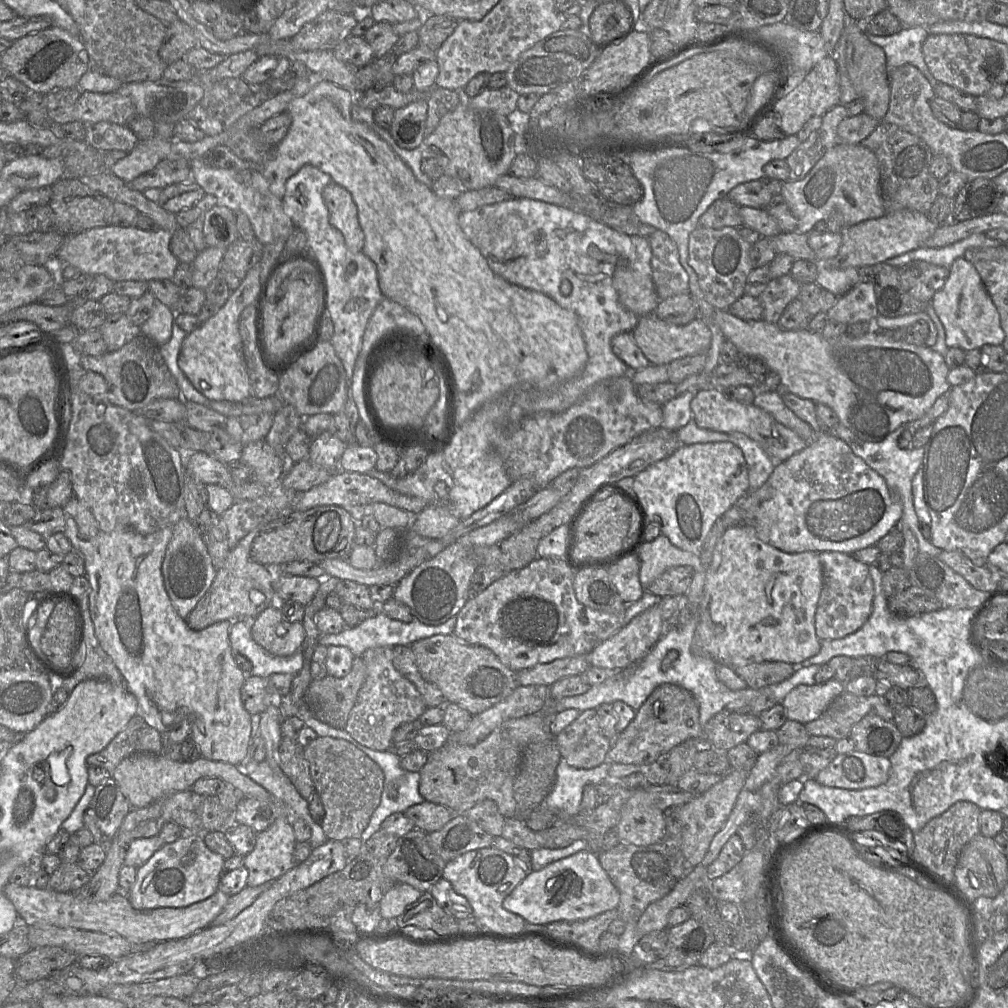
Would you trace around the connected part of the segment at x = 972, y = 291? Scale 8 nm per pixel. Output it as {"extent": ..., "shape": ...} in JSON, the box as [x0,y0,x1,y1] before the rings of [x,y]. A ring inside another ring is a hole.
{"extent":[931,258,1005,351],"shape":[[[957,258],[949,269],[949,275],[943,287],[931,299],[931,305],[945,330],[947,346],[961,348],[964,351],[980,349],[984,345],[1001,345],[1005,333],[1000,326],[1000,316],[989,293],[987,292],[976,268],[965,259]]]}

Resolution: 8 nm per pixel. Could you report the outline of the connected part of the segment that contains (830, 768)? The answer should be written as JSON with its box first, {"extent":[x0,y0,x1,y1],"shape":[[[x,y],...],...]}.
{"extent":[815,751,891,789],"shape":[[[861,751],[837,754],[832,762],[821,770],[815,780],[824,786],[842,789],[863,789],[885,783],[890,775],[891,762],[888,757],[875,756]]]}

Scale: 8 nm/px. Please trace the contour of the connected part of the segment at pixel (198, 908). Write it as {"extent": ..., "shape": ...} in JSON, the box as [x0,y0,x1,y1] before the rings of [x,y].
{"extent":[4,881,229,943],"shape":[[[10,881],[4,887],[4,894],[17,910],[19,922],[28,926],[42,924],[118,934],[132,943],[161,943],[191,936],[209,927],[229,900],[229,896],[218,889],[206,900],[187,907],[137,910],[122,891],[104,902],[85,901],[83,898],[76,898],[72,893],[57,892],[51,888],[39,889],[35,885],[20,886]]]}

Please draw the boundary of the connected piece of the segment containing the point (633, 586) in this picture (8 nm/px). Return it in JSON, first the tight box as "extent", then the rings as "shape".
{"extent":[607,554,645,604],"shape":[[[637,554],[625,557],[607,571],[624,603],[630,604],[641,598],[645,589],[639,578],[640,560]]]}

